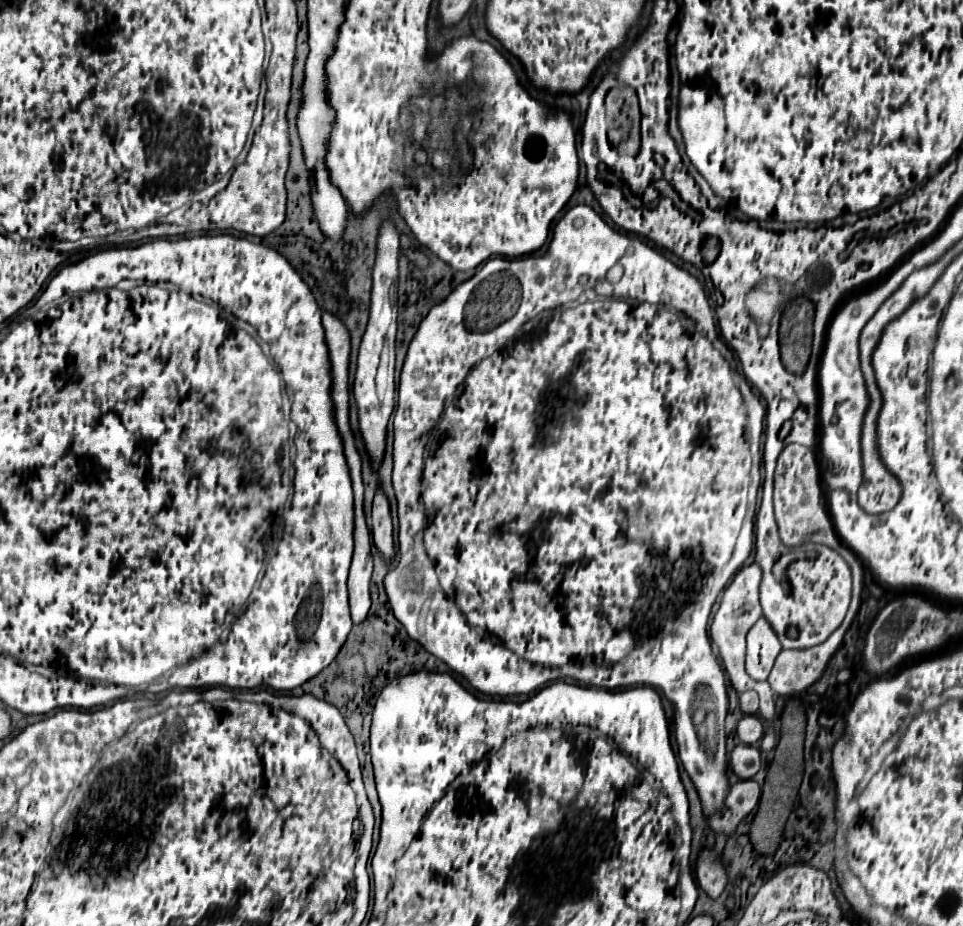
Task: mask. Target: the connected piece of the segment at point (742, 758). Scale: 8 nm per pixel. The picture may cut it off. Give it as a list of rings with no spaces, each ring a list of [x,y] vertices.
[[[738,745],[730,753],[730,769],[740,779],[752,779],[762,763],[762,753],[759,748],[751,745]]]

